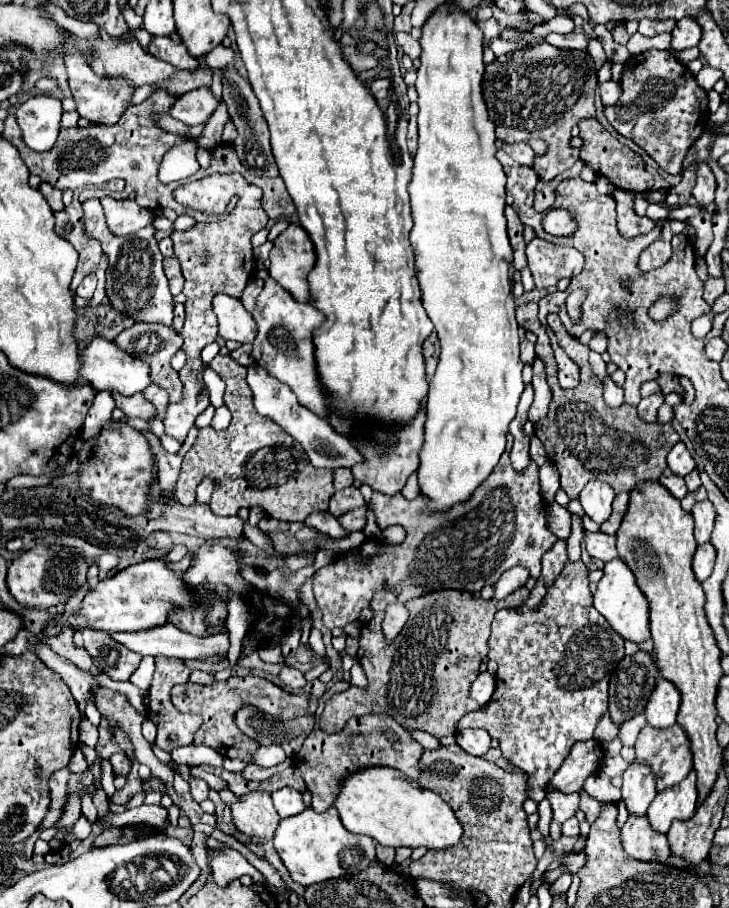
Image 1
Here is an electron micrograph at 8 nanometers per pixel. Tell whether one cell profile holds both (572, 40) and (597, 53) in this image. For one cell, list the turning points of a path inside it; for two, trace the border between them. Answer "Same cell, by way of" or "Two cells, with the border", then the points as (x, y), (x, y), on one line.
Two cells, with the border (586, 51), (590, 39)

